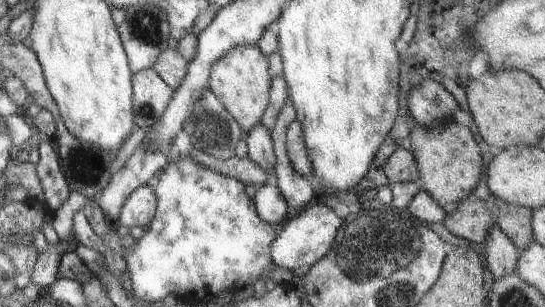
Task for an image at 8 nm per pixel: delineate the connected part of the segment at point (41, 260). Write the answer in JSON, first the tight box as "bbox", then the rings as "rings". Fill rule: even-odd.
{"bbox":[29,232,79,290],"rings":[[[76,232],[70,233],[68,241],[59,240],[55,244],[48,244],[46,249],[37,255],[29,281],[37,283],[41,290],[49,286],[57,278],[57,269],[61,257],[68,252],[70,243],[79,244]]]}

